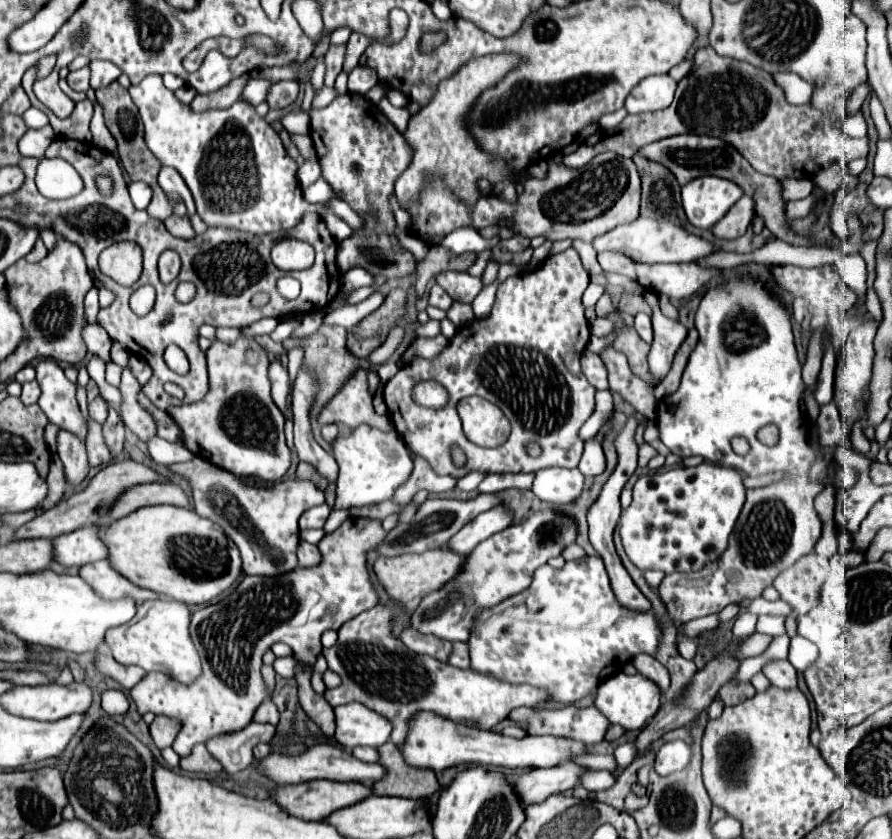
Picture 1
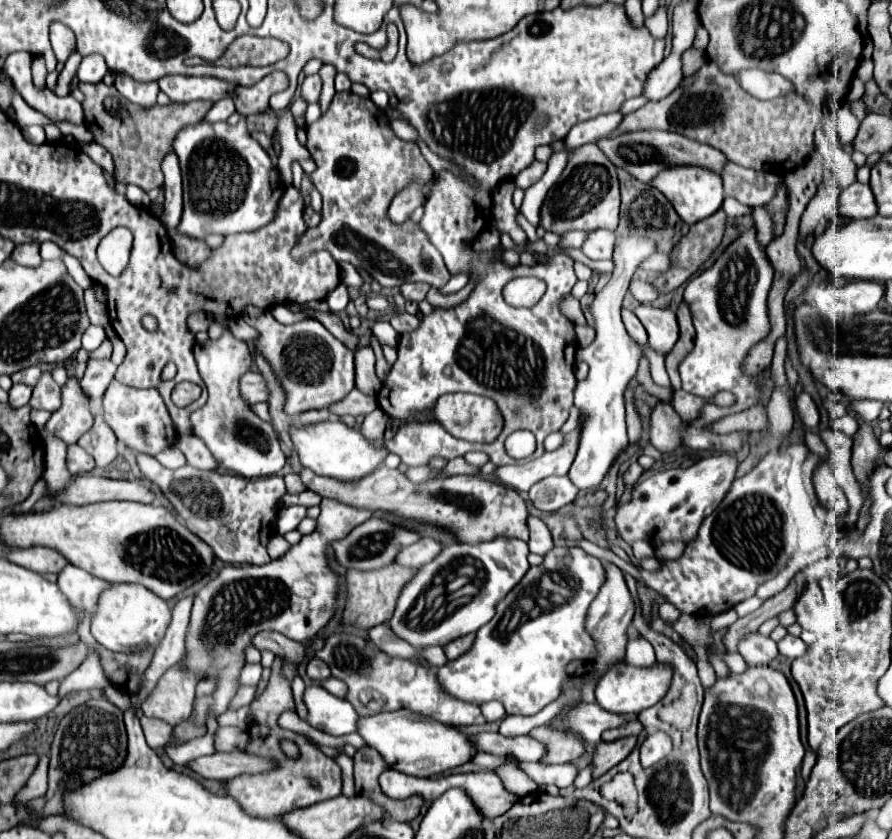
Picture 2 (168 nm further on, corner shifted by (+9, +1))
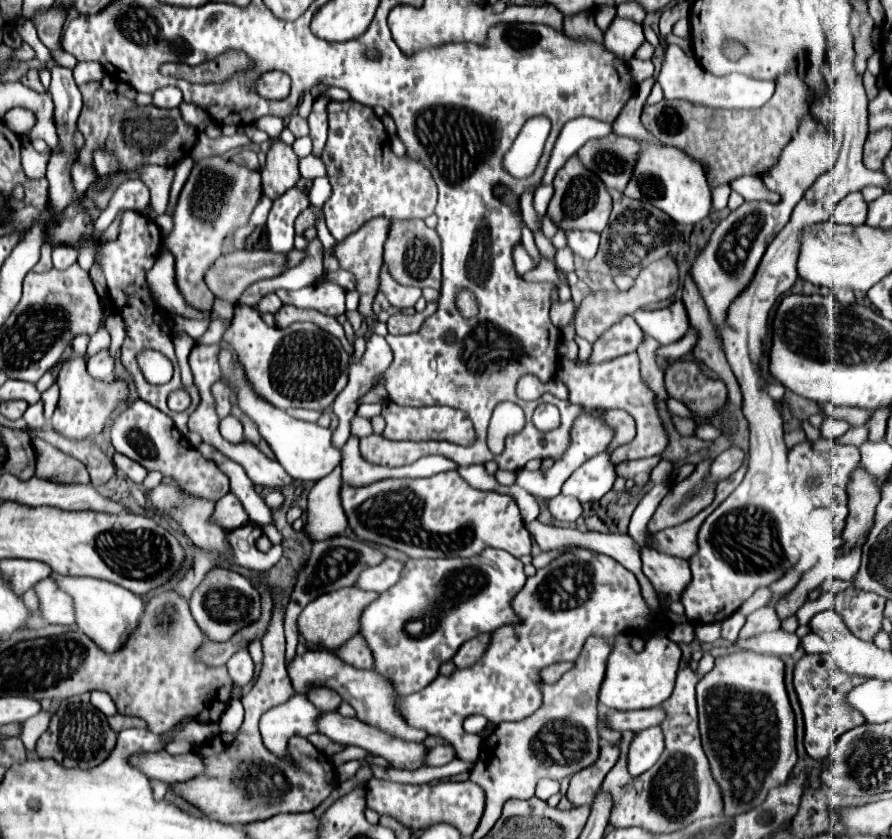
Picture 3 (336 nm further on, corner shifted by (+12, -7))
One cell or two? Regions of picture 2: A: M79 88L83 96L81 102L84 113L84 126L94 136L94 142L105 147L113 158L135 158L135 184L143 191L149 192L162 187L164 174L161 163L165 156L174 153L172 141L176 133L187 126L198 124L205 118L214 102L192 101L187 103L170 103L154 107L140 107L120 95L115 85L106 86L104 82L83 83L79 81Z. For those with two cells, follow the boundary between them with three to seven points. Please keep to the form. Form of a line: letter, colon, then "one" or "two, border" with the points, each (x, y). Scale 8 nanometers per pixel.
A: one

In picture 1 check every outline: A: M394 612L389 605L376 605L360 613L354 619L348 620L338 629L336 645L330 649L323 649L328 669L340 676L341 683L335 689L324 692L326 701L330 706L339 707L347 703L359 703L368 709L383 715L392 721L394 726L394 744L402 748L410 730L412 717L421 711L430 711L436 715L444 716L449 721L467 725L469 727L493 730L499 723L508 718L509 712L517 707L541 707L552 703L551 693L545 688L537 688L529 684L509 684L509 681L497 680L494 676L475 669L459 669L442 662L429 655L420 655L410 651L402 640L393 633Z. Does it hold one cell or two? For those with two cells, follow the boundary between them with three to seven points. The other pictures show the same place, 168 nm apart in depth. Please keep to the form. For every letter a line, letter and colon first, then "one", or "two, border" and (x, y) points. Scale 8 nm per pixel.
A: one

